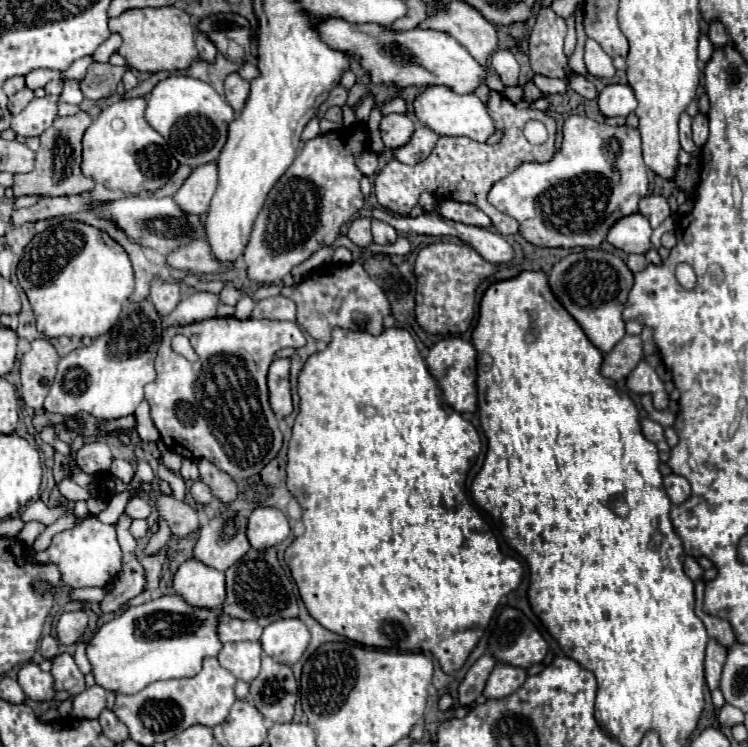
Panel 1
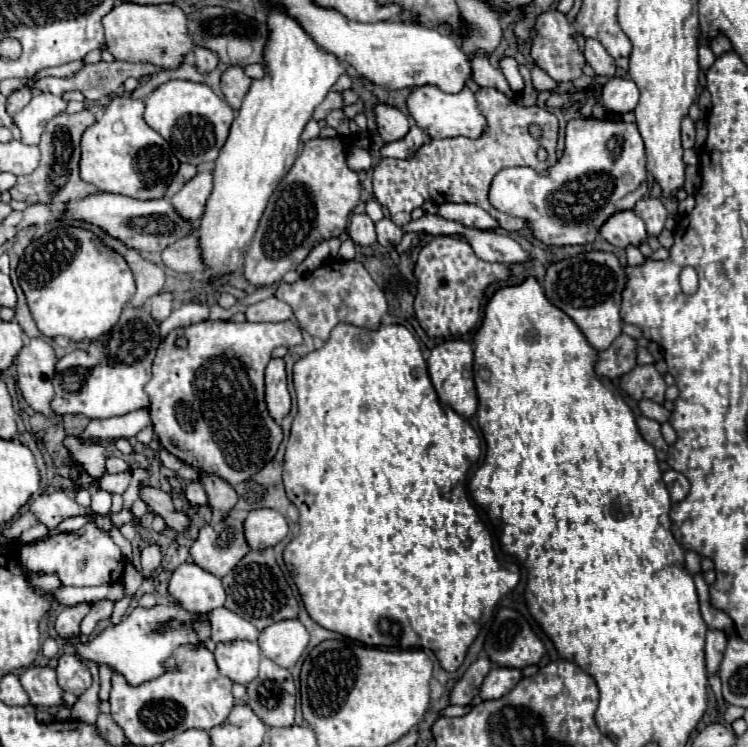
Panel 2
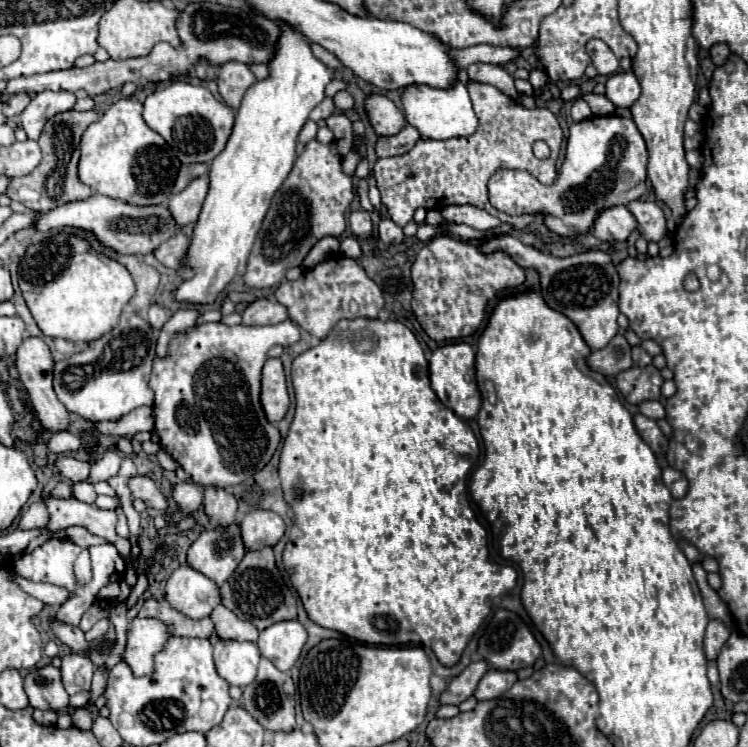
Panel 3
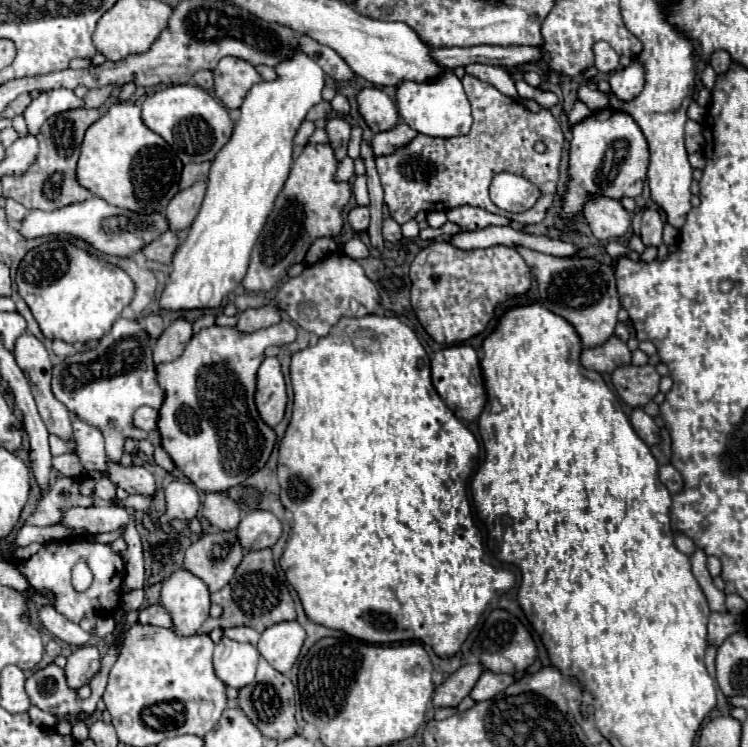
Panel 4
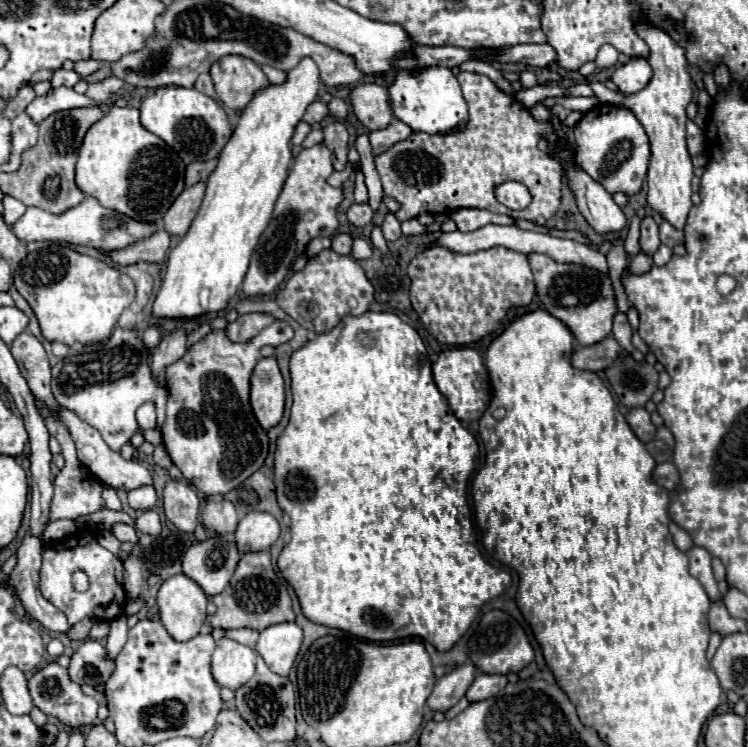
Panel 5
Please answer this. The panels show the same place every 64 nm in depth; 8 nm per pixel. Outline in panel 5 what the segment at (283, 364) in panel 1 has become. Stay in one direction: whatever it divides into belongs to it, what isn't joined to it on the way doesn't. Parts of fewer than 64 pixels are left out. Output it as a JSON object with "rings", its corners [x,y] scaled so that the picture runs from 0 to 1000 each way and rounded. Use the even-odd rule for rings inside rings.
{"rings":[[[350,479],[334,501],[334,544],[350,568],[361,576],[369,570],[380,552],[380,509],[369,479]]]}

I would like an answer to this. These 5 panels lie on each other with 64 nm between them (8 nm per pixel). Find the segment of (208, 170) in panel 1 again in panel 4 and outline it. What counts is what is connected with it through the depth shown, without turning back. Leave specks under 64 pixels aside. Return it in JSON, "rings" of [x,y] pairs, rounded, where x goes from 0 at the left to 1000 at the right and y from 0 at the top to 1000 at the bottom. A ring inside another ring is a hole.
{"rings":[[[265,244],[249,254],[241,254],[225,273],[222,278],[222,295],[227,300],[230,311],[249,308],[257,295],[262,292],[267,273],[275,260],[275,244]]]}

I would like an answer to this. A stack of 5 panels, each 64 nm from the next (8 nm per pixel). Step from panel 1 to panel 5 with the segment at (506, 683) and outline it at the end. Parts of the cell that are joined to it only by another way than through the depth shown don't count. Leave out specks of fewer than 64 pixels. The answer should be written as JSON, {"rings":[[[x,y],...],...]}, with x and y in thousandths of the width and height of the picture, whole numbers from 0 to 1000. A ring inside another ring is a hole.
{"rings":[[[639,900],[634,913],[628,916],[628,921],[623,926],[623,934],[626,934],[626,940],[642,940],[642,937],[650,937],[650,934],[658,934],[676,918],[676,913],[679,913],[676,905]]]}

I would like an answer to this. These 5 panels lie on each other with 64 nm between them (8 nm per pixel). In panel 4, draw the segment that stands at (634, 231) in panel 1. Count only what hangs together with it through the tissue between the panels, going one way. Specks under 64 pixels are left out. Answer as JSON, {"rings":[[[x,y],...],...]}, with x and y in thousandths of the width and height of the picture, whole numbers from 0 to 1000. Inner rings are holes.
{"rings":[[[789,262],[789,268],[783,268],[781,292],[791,313],[802,321],[832,316],[842,305],[842,286],[826,268],[816,268],[810,262]]]}

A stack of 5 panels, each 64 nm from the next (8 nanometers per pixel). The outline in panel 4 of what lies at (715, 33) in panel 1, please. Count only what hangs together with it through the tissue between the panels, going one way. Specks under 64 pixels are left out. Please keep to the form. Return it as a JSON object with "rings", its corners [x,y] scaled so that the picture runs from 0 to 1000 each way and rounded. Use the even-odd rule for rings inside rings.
{"rings":[[[960,67],[960,70],[955,70],[949,86],[952,86],[952,91],[955,91],[957,99],[971,99],[973,88],[976,88],[976,72],[968,70],[968,67]]]}

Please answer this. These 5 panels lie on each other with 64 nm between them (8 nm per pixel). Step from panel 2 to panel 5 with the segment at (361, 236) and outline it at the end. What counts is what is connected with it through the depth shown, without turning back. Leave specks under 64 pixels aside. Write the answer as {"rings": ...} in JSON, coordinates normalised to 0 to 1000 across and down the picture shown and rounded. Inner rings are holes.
{"rings":[[[471,273],[465,278],[465,295],[473,303],[489,303],[497,295],[497,278],[492,273]]]}

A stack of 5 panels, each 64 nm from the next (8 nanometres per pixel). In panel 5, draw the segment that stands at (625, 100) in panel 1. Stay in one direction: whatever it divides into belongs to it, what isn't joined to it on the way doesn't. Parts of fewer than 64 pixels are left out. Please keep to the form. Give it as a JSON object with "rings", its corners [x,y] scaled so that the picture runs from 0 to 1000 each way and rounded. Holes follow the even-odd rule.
{"rings":[[[842,78],[840,86],[826,88],[818,99],[818,107],[829,118],[832,126],[856,123],[872,104],[872,91],[864,78]]]}

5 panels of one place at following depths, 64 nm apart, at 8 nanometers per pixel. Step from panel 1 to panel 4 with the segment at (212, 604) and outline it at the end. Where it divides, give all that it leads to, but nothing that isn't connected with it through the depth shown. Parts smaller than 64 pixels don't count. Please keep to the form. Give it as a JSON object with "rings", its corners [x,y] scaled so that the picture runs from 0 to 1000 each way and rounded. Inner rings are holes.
{"rings":[[[238,763],[219,776],[214,809],[227,822],[235,851],[259,851],[278,827],[281,793],[267,774],[251,763]]]}

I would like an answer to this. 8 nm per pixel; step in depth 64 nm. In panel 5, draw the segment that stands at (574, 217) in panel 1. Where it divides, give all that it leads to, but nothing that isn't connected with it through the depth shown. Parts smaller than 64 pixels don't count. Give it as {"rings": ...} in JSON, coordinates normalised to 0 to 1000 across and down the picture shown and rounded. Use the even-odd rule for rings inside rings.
{"rings":[[[797,139],[767,169],[767,185],[770,217],[816,260],[834,257],[845,262],[858,252],[869,217],[869,193],[861,169],[845,147],[821,139]],[[674,244],[663,252],[663,265],[684,281],[698,281],[709,273],[709,257],[695,244]]]}

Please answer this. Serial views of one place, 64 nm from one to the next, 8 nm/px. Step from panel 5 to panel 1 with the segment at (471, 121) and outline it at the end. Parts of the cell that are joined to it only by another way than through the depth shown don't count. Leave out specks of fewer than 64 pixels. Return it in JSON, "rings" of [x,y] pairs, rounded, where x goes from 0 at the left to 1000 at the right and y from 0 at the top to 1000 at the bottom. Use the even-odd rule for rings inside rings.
{"rings":[[[655,123],[652,137],[650,137],[650,147],[655,150],[663,174],[671,174],[674,182],[668,190],[663,193],[642,193],[634,190],[628,185],[599,185],[591,182],[586,187],[586,193],[580,195],[580,203],[553,220],[537,220],[532,214],[521,214],[508,230],[503,230],[500,236],[500,260],[505,265],[505,273],[524,281],[532,289],[545,289],[548,281],[559,273],[559,265],[564,257],[575,257],[588,268],[610,268],[610,270],[626,270],[639,276],[642,281],[647,281],[655,292],[660,305],[671,313],[671,316],[684,316],[693,311],[693,297],[687,292],[676,292],[676,286],[671,286],[668,281],[663,281],[652,268],[652,254],[658,252],[660,244],[666,244],[668,238],[674,238],[679,230],[684,230],[687,225],[693,225],[701,217],[730,217],[738,214],[741,209],[741,187],[743,187],[743,161],[735,158],[730,150],[722,147],[695,147],[690,145],[679,131],[674,131],[668,123]],[[706,161],[722,161],[730,171],[733,171],[733,187],[722,195],[709,193],[701,185],[701,166]]]}

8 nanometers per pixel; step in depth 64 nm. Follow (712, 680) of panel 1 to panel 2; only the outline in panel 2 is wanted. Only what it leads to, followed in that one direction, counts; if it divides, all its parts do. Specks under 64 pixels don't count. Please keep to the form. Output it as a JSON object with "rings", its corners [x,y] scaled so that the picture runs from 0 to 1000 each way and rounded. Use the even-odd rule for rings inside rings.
{"rings":[[[947,843],[944,846],[944,894],[949,902],[960,900],[971,859],[973,859],[973,854],[965,843]]]}

